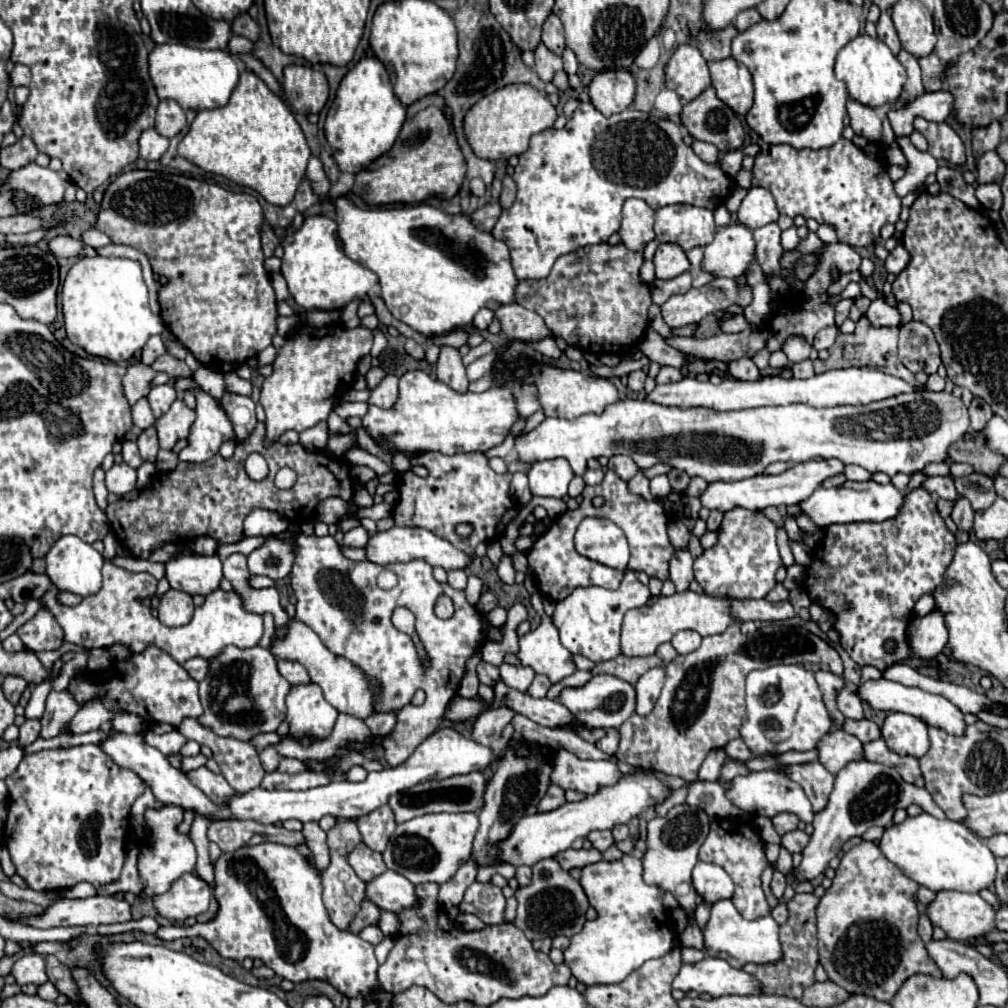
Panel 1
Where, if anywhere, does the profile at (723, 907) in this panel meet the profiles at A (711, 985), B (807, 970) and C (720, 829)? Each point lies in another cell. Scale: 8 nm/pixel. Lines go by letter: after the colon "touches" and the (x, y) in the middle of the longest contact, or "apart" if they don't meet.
A: touches (725, 960)
B: touches (768, 962)
C: touches (742, 915)

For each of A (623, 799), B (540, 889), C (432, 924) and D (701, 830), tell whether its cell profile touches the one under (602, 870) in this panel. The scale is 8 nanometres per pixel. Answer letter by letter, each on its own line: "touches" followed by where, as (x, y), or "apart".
A: apart
B: touches (584, 892)
C: touches (567, 968)
D: touches (644, 880)

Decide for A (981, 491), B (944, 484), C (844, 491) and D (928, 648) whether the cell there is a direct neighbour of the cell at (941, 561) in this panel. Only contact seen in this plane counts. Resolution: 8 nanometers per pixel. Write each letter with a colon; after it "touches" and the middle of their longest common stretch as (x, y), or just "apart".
A: apart
B: touches (928, 492)
C: touches (872, 521)
D: touches (906, 636)

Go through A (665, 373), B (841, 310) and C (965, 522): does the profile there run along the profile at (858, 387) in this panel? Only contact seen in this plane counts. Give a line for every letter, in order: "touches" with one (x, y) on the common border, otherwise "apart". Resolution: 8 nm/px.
A: touches (671, 381)
B: apart
C: apart

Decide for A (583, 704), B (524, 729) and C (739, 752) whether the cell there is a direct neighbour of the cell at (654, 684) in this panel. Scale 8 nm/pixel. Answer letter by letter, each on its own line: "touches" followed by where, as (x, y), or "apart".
A: touches (635, 698)
B: touches (657, 699)
C: apart

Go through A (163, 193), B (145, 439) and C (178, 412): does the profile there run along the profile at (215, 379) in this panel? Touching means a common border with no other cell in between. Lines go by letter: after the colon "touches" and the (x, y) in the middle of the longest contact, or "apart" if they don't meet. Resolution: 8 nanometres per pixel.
A: touches (212, 369)
B: apart
C: apart

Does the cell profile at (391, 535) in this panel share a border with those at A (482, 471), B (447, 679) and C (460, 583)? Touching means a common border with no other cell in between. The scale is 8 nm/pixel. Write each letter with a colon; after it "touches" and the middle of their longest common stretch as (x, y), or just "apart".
A: touches (436, 535)
B: touches (410, 561)
C: touches (455, 569)

